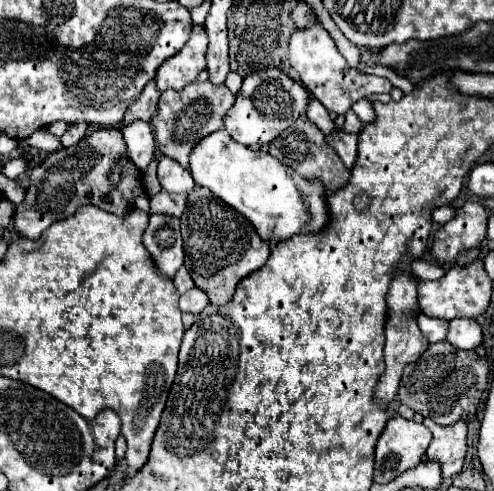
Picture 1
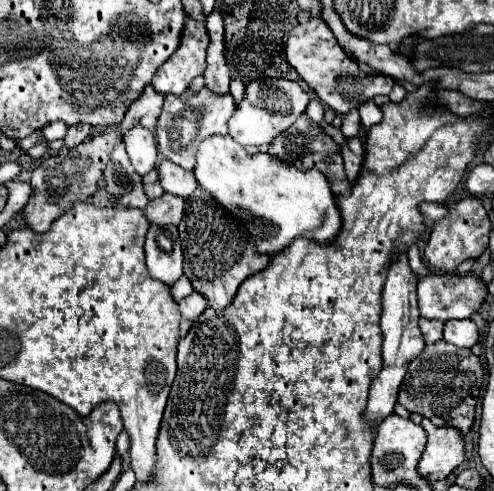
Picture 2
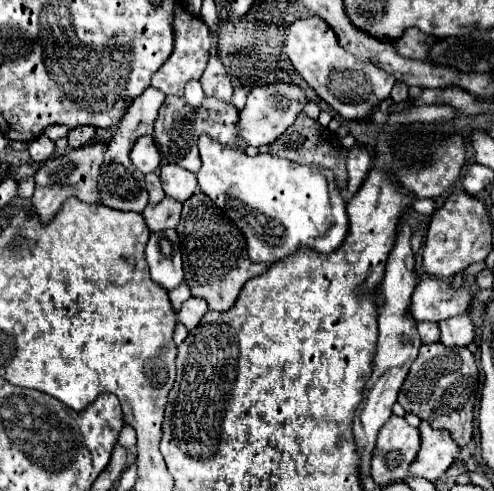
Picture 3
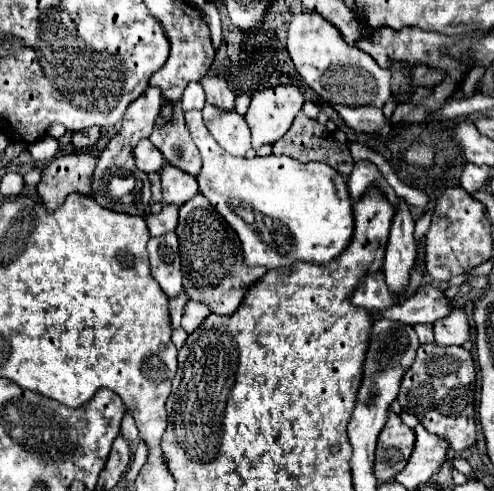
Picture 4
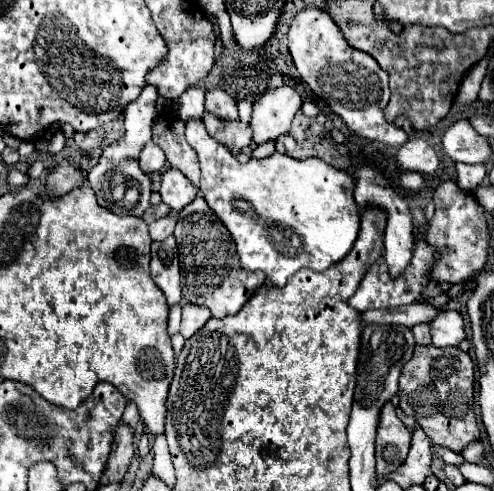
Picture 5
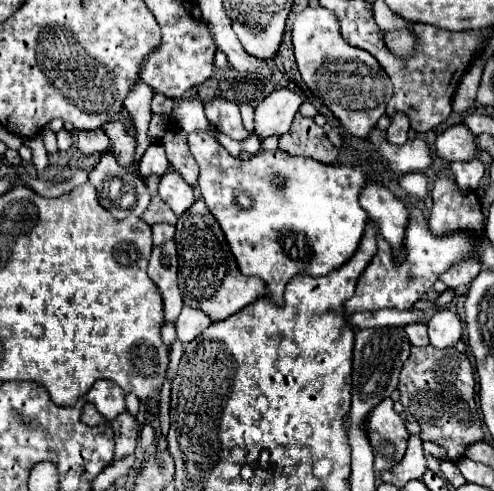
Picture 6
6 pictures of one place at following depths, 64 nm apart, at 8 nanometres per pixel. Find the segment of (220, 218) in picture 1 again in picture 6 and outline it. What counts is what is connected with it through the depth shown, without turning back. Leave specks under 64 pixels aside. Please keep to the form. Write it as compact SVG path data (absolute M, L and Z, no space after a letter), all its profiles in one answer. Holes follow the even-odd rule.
M204 200L194 202L176 224L176 248L180 262L180 292L186 306L202 310L212 322L226 320L244 306L264 296L266 286L256 276L240 274L234 256L228 250L224 234L206 208Z

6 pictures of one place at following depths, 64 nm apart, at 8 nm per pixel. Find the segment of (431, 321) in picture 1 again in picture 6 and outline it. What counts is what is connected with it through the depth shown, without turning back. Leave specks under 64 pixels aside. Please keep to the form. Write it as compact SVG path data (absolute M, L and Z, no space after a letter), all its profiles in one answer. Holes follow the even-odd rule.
M408 324L406 328L408 340L412 346L428 346L428 332L426 332L426 324Z

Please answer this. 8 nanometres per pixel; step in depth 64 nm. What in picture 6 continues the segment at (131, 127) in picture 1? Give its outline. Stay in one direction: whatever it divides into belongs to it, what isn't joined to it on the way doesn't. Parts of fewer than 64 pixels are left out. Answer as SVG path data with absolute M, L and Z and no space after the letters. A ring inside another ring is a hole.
M152 144L146 154L140 160L140 176L150 178L150 176L164 176L168 170L168 160L164 154L164 148L160 144Z

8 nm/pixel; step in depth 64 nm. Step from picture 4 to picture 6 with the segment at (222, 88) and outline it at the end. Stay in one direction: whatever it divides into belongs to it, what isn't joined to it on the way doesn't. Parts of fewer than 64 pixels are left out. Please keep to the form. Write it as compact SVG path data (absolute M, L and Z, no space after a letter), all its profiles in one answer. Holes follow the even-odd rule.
M222 98L212 100L206 106L206 116L218 132L234 138L236 142L242 142L250 136L250 132L246 132L246 128L242 126L238 106L228 102L228 100L222 100Z

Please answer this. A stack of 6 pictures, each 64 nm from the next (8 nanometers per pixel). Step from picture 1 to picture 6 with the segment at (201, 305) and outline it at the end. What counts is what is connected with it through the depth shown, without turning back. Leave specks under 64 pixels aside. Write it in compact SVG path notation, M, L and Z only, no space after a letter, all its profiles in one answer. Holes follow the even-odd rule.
M182 308L180 318L176 320L176 332L178 332L178 340L182 344L190 344L196 336L200 336L200 332L204 332L208 326L212 324L212 320L208 320L208 316L200 310Z

